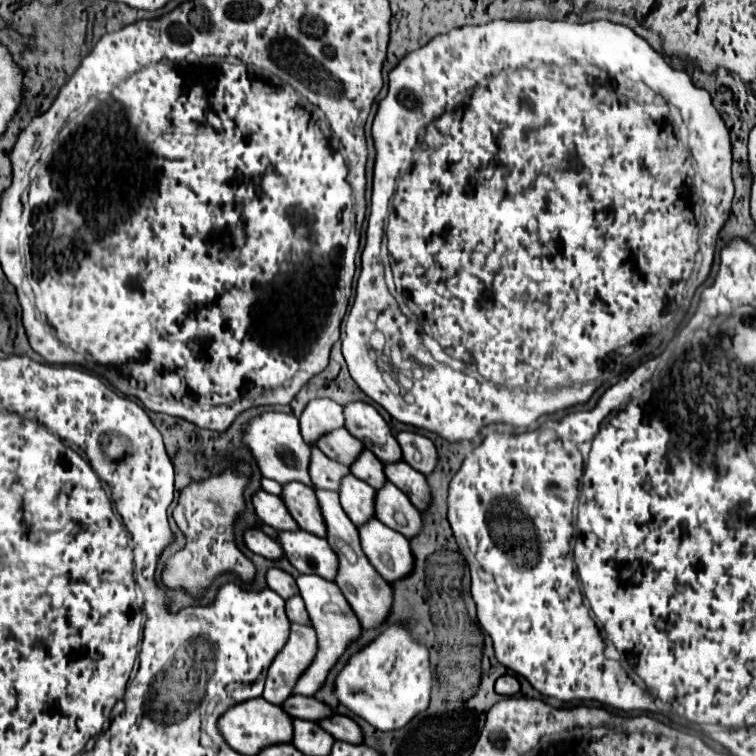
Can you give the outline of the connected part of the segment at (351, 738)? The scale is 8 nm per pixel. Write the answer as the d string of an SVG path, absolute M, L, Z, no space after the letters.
M330 715L322 721L318 721L318 725L328 731L334 739L340 739L340 741L346 741L346 743L362 743L362 731L360 727L350 719L350 717L344 717L344 715Z

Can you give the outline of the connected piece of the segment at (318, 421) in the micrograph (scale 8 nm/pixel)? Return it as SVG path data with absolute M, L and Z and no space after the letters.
M324 397L312 399L300 415L300 431L304 441L308 441L308 445L314 445L316 437L336 427L344 427L344 419L342 419L342 405L334 403L332 399Z

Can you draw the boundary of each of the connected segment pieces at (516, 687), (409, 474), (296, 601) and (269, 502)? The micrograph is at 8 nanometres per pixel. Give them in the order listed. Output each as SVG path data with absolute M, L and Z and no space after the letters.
M502 675L498 681L496 681L496 693L500 695L506 695L506 697L512 697L520 691L520 683L514 675Z
M406 461L386 463L384 475L388 481L400 487L420 511L424 511L424 501L428 501L428 485L424 485L424 475L412 469Z
M292 595L290 599L286 599L286 615L290 621L296 621L296 623L302 623L302 625L310 625L308 621L308 615L304 613L304 603L302 603L302 597L300 595Z
M260 489L252 495L252 505L254 505L258 519L264 521L266 525L274 527L276 531L298 529L298 523L290 517L290 513L286 511L286 507L278 495L270 495Z

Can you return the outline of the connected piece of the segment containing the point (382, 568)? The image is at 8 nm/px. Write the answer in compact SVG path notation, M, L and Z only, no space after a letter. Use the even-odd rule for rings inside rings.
M370 519L362 525L358 525L362 551L372 563L372 567L390 583L394 583L400 577L408 575L408 569L412 569L412 553L408 539L380 523L378 519ZM388 553L392 559L392 567L386 567L380 559L380 555Z

